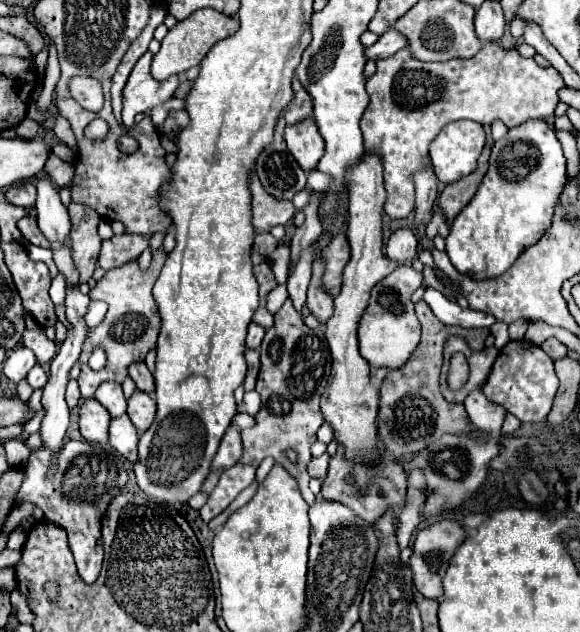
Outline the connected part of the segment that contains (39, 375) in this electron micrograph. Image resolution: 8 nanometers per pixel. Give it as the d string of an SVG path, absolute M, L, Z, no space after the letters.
M36 364L36 366L28 372L26 380L28 380L28 384L30 384L30 386L44 386L44 382L48 380L48 376L46 376L44 368L42 368L40 364Z

